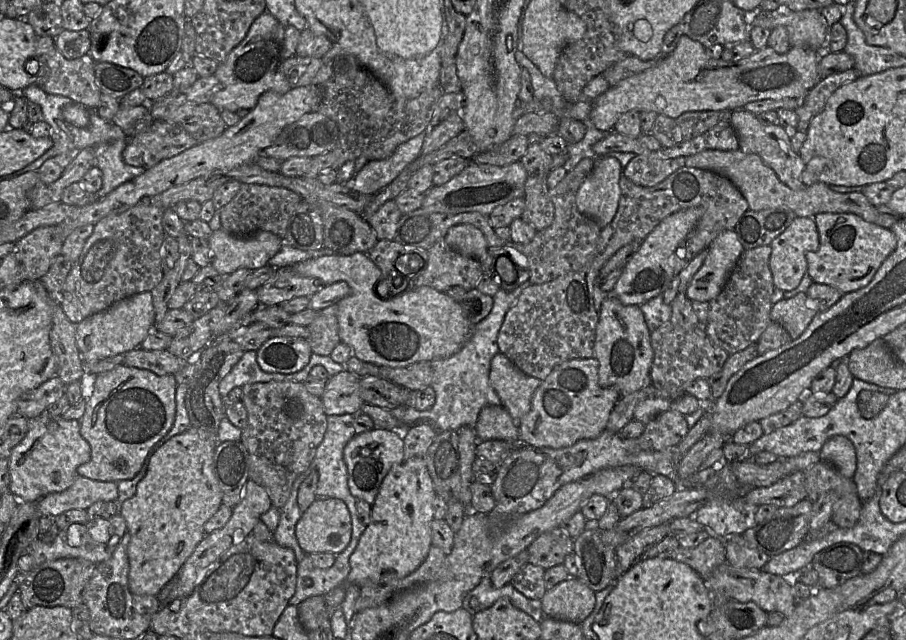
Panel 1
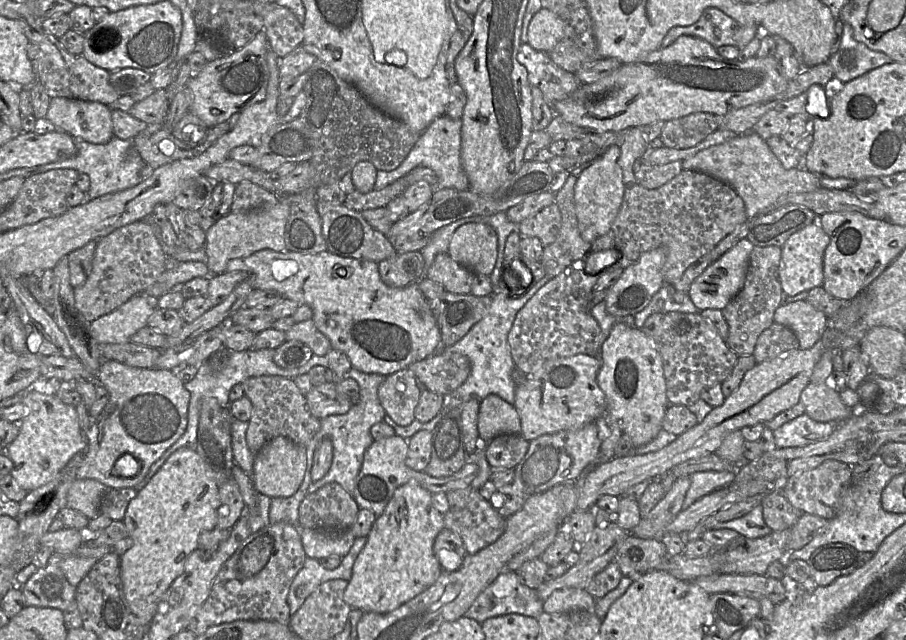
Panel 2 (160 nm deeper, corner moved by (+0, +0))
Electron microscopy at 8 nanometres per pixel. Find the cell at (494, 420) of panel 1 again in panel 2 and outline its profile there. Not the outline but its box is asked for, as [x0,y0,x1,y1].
[478,394,520,443]

